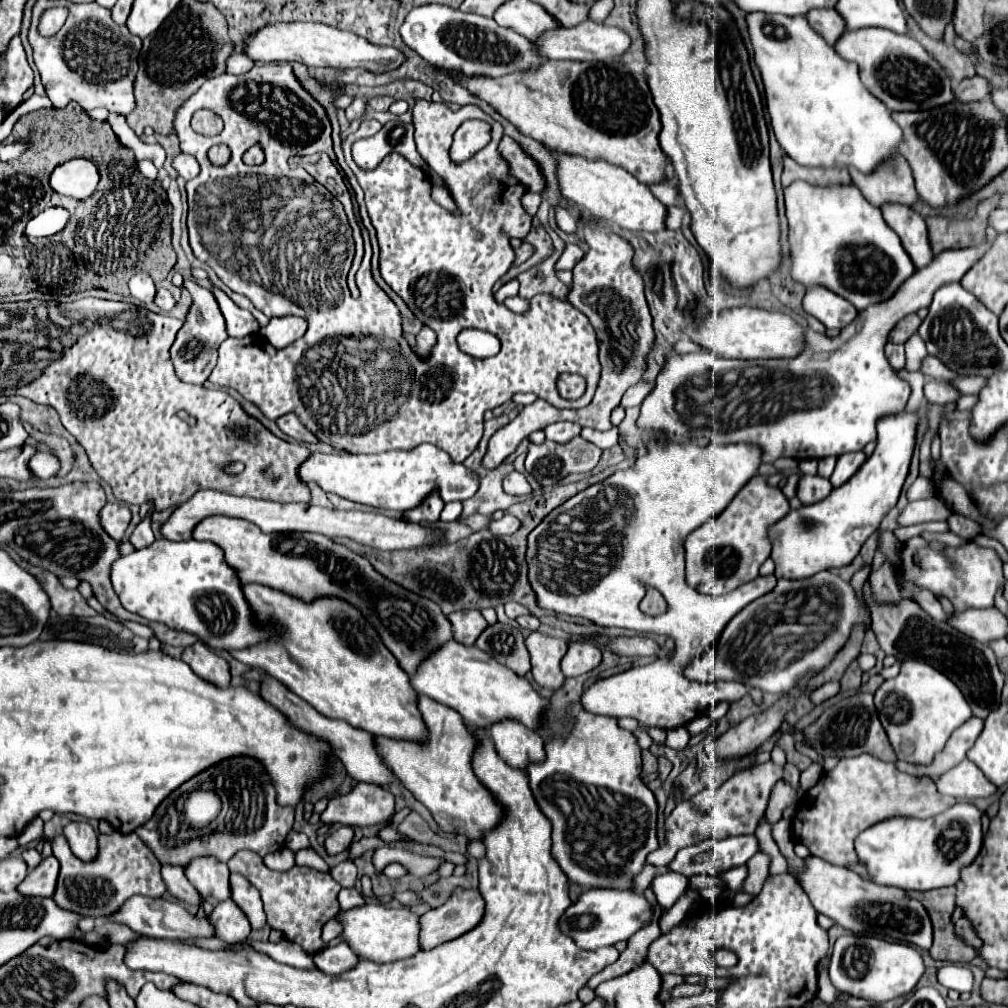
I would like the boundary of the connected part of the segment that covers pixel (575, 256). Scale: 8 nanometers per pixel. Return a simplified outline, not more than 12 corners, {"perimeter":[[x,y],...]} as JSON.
{"perimeter":[[565,244],[557,270],[571,270],[583,252],[577,244]]}

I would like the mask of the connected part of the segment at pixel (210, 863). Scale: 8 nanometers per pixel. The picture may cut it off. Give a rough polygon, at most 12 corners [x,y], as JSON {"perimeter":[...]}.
{"perimeter":[[193,858],[185,876],[205,900],[229,898],[229,868]]}

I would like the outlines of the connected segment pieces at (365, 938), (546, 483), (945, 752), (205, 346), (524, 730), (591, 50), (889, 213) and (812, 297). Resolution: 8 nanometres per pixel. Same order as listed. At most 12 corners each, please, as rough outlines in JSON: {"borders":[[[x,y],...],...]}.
{"borders":[[[407,906],[339,912],[341,938],[361,958],[395,962],[421,950]],[[581,436],[529,444],[525,468],[543,488],[593,470],[601,448]],[[969,718],[937,752],[931,764],[897,762],[913,776],[941,776],[957,766],[983,730]],[[193,280],[193,306],[171,346],[175,374],[203,384],[225,340],[217,300]],[[519,720],[491,726],[497,754],[513,768],[545,758],[543,738]],[[585,20],[533,40],[547,60],[607,60],[629,36]],[[883,204],[887,226],[915,268],[933,260],[925,220],[901,204]],[[811,286],[803,310],[841,330],[853,304],[823,286]]]}

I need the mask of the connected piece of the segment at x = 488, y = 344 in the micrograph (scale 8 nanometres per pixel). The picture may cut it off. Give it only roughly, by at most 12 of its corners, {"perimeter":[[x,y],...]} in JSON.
{"perimeter":[[465,329],[459,348],[475,358],[495,356],[499,339],[489,332]]}

